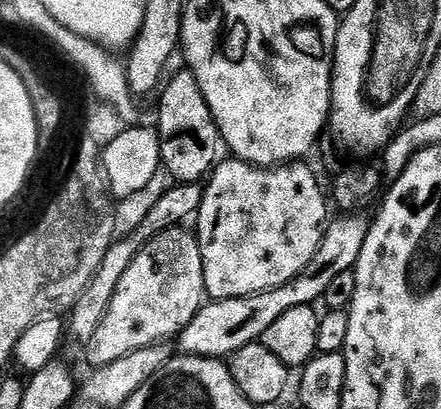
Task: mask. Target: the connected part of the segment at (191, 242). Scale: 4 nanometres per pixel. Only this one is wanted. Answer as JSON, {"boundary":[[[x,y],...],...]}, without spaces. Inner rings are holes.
{"boundary":[[[176,226],[153,237],[129,262],[129,270],[121,274],[101,326],[86,341],[91,366],[104,368],[117,358],[125,358],[125,354],[133,354],[133,350],[170,341],[193,322],[205,303],[205,270],[196,233],[185,229]]]}

